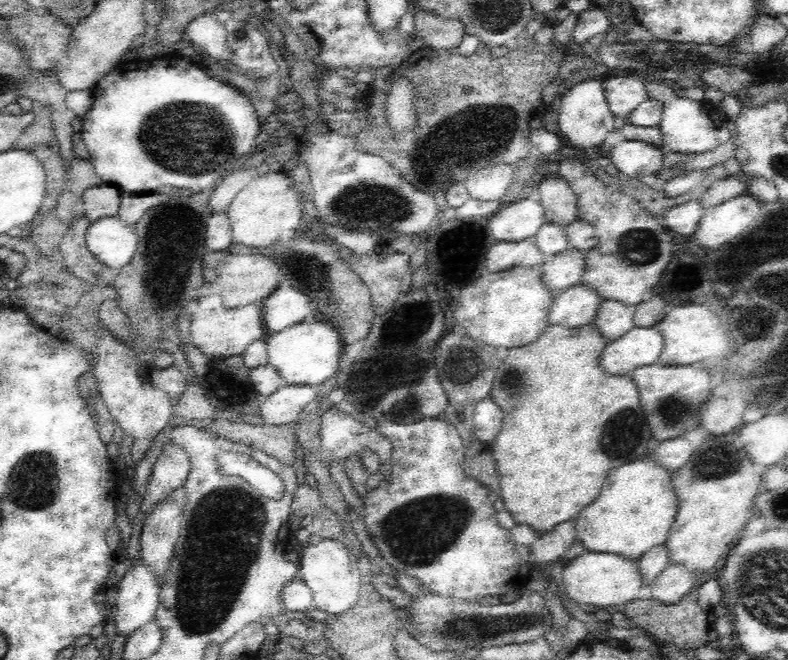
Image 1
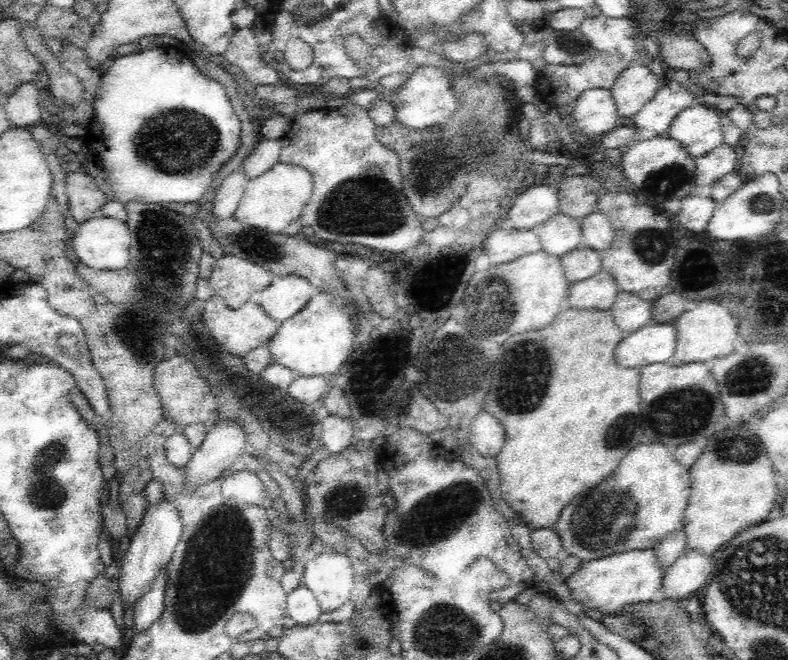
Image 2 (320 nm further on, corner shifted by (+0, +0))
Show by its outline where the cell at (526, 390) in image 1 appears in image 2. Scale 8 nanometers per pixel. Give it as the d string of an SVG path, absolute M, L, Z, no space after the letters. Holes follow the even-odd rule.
M565 306L549 325L514 334L501 344L494 382L484 398L484 410L493 414L505 430L504 445L495 457L504 501L528 528L552 528L574 496L612 474L620 458L640 444L640 369L616 366L612 356L620 340L622 335L610 309Z

